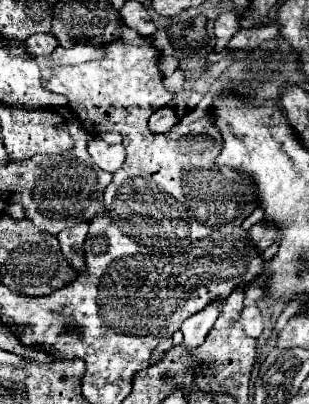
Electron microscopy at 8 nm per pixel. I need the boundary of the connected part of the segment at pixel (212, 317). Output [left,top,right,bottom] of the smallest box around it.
[181,302,219,350]

